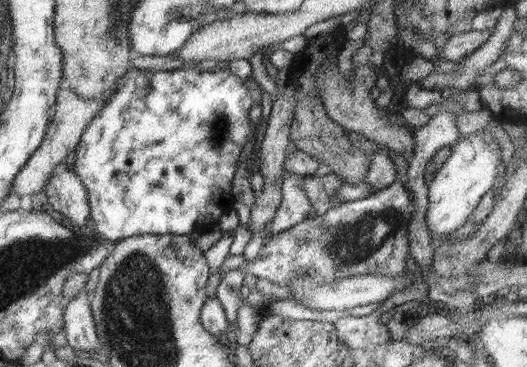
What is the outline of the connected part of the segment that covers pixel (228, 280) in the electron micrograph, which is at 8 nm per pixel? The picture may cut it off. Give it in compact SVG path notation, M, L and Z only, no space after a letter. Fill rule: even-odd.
M392 184L389 188L384 188L384 190L376 191L372 193L372 195L358 199L354 201L346 201L342 202L341 205L338 207L331 207L328 211L322 215L318 216L315 213L308 216L308 219L304 219L303 221L299 222L298 224L294 225L287 231L283 231L282 233L278 233L274 235L274 239L269 241L261 248L260 254L254 261L248 261L246 265L242 265L240 269L230 270L223 275L223 279L220 281L220 284L217 288L217 293L215 296L217 299L222 303L224 313L226 314L226 319L228 323L237 325L237 310L241 306L240 303L240 290L243 286L243 276L245 275L253 275L258 278L267 278L270 282L274 282L276 284L280 284L280 286L288 285L291 286L293 280L296 277L302 278L302 280L309 281L310 283L314 283L316 285L322 283L329 283L332 281L342 280L348 277L356 277L360 275L370 275L370 276L403 276L403 274L407 274L409 270L406 268L406 256L411 254L409 249L409 239L407 238L407 232L409 229L409 220L413 217L413 202L412 202L412 195L410 190L404 186L404 184Z

